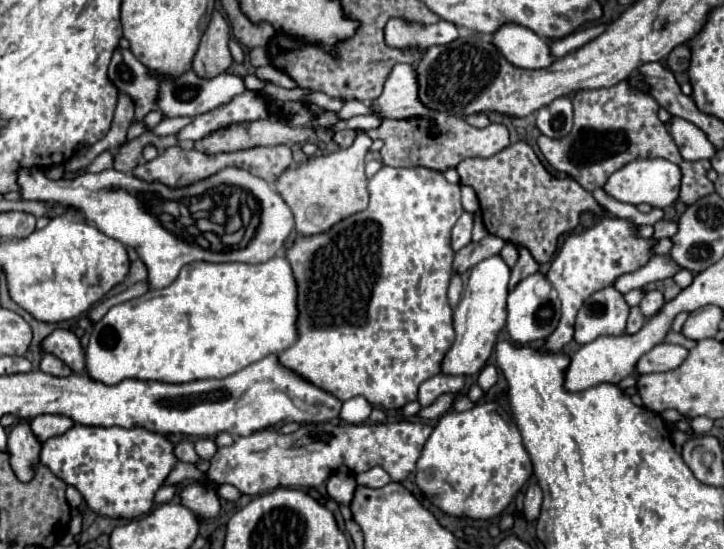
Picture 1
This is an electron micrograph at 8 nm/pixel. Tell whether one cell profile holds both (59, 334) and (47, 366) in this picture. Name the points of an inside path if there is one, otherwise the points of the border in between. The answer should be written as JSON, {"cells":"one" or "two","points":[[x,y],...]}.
{"cells":"two","points":[[42,353],[56,356],[67,364],[74,373]]}

